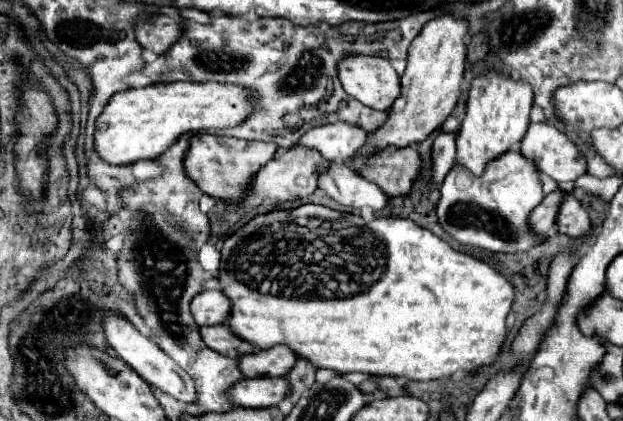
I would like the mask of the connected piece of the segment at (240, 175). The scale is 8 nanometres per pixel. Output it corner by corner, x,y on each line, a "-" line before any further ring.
196,133
190,137
190,147
184,155
184,171
200,187
202,193
224,201
238,201
242,189
250,183
254,173
272,159
276,149
278,145
274,143

